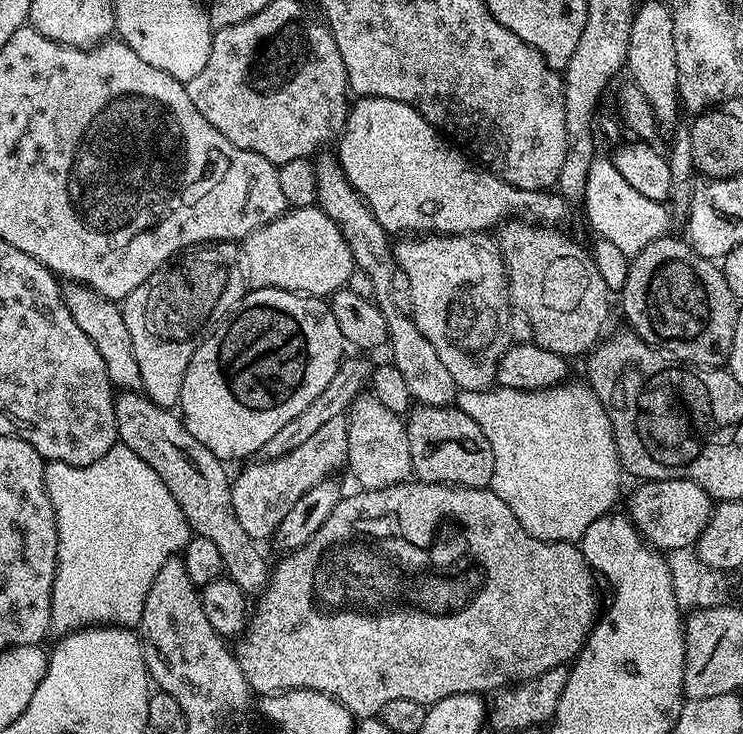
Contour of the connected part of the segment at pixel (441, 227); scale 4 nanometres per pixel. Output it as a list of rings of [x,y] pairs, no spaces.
[[[359,97],[349,109],[344,131],[337,143],[336,157],[347,180],[363,197],[379,224],[389,234],[400,232],[396,234],[461,236],[467,232],[488,232],[513,214],[543,222],[548,226],[556,226],[559,225],[560,215],[566,208],[565,200],[555,191],[531,192],[510,186],[505,180],[499,180],[493,172],[483,166],[477,166],[459,147],[449,143],[433,128],[429,120],[418,114],[416,108],[393,99]]]

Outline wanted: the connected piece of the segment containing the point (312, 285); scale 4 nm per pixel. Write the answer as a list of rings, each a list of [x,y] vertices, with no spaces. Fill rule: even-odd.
[[[318,206],[285,210],[277,220],[255,228],[242,241],[242,256],[246,261],[246,280],[252,288],[281,288],[287,292],[302,292],[305,296],[331,297],[347,285],[354,271],[350,246],[340,227]]]

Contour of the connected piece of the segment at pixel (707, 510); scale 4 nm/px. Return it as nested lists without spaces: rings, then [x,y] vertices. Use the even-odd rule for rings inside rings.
[[[650,480],[636,487],[640,488],[633,490],[626,515],[641,536],[664,554],[675,548],[691,549],[712,517],[714,501],[708,492],[689,480]]]

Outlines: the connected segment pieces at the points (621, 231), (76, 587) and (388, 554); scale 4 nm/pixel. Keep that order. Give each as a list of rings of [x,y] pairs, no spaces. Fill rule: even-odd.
[[[597,158],[592,161],[586,178],[586,194],[582,201],[584,212],[588,215],[588,224],[601,240],[614,242],[622,254],[630,258],[637,256],[650,242],[660,239],[669,231],[668,216],[670,212],[664,204],[654,202],[638,194],[622,174],[618,174],[615,163],[611,159]]]
[[[117,443],[98,462],[90,462],[86,466],[70,466],[57,460],[45,463],[44,466],[44,489],[50,498],[50,506],[54,506],[54,518],[58,526],[58,558],[56,559],[56,573],[54,574],[54,586],[52,587],[52,597],[50,598],[50,614],[52,615],[51,631],[56,634],[67,634],[69,632],[79,632],[81,628],[91,628],[93,626],[119,626],[129,630],[135,629],[142,618],[142,606],[146,602],[146,594],[150,586],[154,586],[154,578],[158,575],[158,570],[162,570],[162,562],[173,559],[177,554],[183,553],[184,547],[190,539],[190,529],[178,502],[174,502],[174,494],[166,490],[166,482],[134,454],[125,444]]]
[[[405,482],[389,488],[356,490],[353,496],[345,495],[340,499],[330,518],[318,526],[318,534],[314,534],[306,546],[279,558],[281,560],[271,569],[267,586],[259,593],[257,600],[260,601],[257,604],[255,601],[247,629],[239,637],[240,645],[234,648],[236,661],[248,687],[256,694],[309,688],[334,697],[356,718],[379,717],[382,706],[397,698],[410,698],[410,702],[429,706],[456,694],[495,693],[505,686],[533,680],[535,676],[546,674],[546,670],[561,668],[575,660],[580,653],[602,608],[600,592],[596,589],[598,577],[579,547],[567,540],[545,542],[522,530],[510,506],[506,506],[506,502],[502,502],[502,498],[498,498],[491,487],[462,488],[455,484]]]

